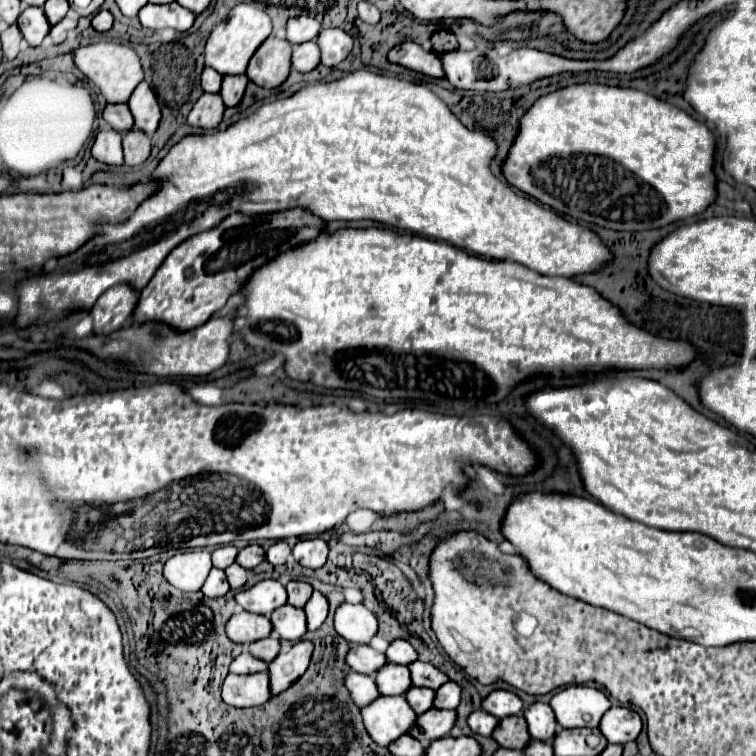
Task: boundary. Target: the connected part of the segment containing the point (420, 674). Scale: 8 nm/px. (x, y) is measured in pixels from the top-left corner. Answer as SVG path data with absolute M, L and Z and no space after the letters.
M415 661L409 665L409 671L411 671L411 679L413 679L413 685L417 687L429 687L429 689L437 689L441 687L443 683L449 681L449 677L437 669L435 665L427 665L427 663L421 663L421 661Z

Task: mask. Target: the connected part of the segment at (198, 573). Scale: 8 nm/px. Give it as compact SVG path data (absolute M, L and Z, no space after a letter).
M211 549L177 551L163 567L165 579L181 591L199 591L211 571Z

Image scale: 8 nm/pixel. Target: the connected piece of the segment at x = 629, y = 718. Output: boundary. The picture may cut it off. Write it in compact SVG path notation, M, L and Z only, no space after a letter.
M611 707L601 721L601 733L607 737L609 743L625 745L635 741L641 733L641 717L627 707Z

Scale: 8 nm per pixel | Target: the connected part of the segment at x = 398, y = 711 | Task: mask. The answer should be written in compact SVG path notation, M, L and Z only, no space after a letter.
M379 697L361 709L365 727L377 745L389 745L407 735L415 725L417 713L405 697Z

